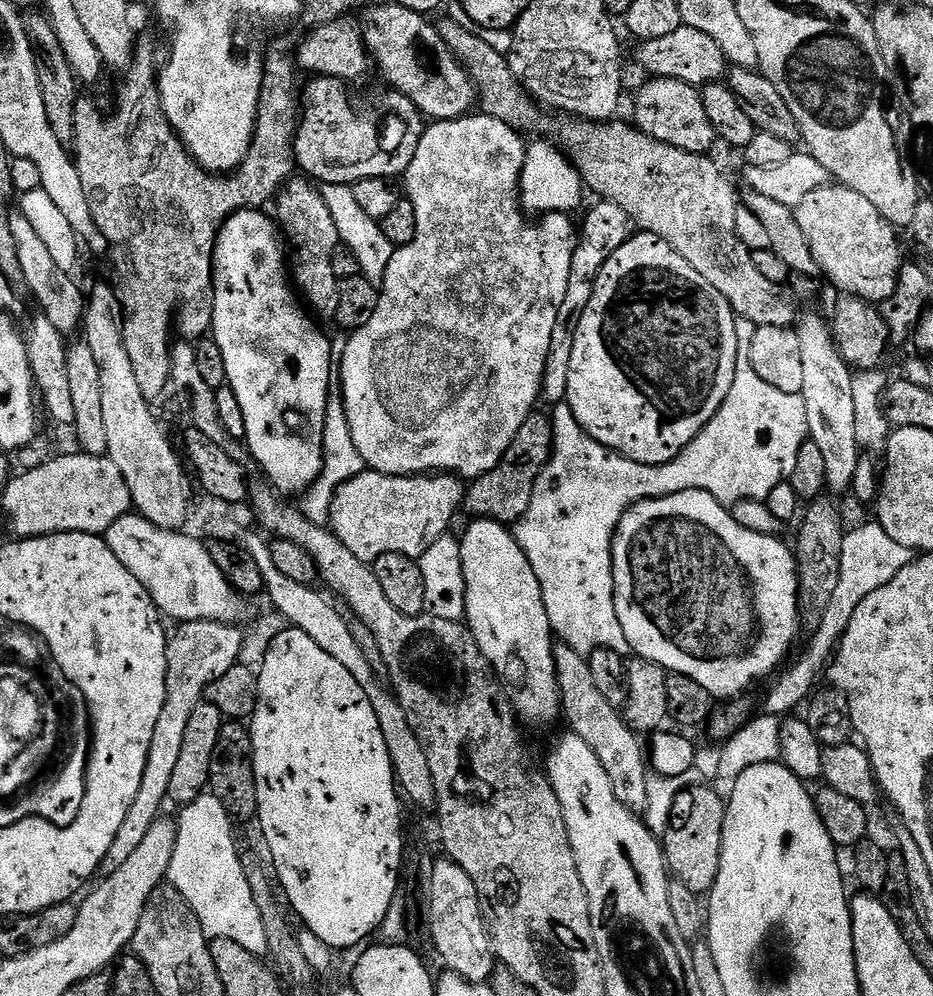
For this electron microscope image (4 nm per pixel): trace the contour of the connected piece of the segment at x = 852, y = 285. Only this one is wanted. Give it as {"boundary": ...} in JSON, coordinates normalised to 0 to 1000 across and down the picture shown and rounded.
{"boundary":[[[889,183],[885,187],[864,195],[864,200],[851,210],[855,219],[855,227],[860,227],[860,235],[864,235],[864,243],[868,245],[868,255],[872,255],[872,263],[877,263],[879,277],[887,280],[886,284],[899,293],[909,297],[917,297],[921,301],[929,301],[936,307],[942,307],[959,293],[964,283],[967,259],[965,259],[965,241],[961,230],[950,224],[945,215],[937,211],[937,207],[924,195],[905,188],[902,185]]]}

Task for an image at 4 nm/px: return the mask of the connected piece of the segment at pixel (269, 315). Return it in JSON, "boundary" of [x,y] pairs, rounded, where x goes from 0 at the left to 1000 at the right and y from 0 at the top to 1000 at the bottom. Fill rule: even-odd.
{"boundary":[[[267,211],[265,213],[252,213],[247,220],[236,229],[232,240],[232,253],[227,257],[227,279],[229,293],[229,315],[225,332],[226,340],[232,342],[234,351],[238,351],[238,363],[242,363],[242,386],[251,392],[251,400],[255,400],[255,408],[259,410],[259,420],[264,422],[265,457],[274,461],[277,469],[283,473],[282,481],[305,499],[320,499],[330,493],[330,489],[338,484],[347,467],[347,425],[349,424],[349,412],[352,411],[352,394],[354,380],[358,376],[358,354],[356,341],[341,329],[340,322],[323,306],[317,306],[313,298],[314,286],[311,284],[311,269],[307,264],[307,249],[302,244],[302,234],[293,218],[286,217],[283,211]]]}

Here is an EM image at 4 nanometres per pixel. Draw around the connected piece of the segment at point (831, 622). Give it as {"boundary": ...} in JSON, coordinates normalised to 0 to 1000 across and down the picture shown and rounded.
{"boundary":[[[942,524],[926,526],[923,530],[906,533],[898,572],[898,588],[890,600],[890,608],[885,608],[885,616],[881,624],[872,633],[870,645],[857,659],[857,664],[829,689],[823,700],[812,707],[814,714],[820,719],[844,720],[853,710],[861,708],[876,694],[875,686],[881,683],[885,672],[899,652],[900,642],[907,637],[907,629],[911,629],[911,620],[915,620],[915,612],[924,608],[924,600],[928,596],[937,596],[950,584],[958,584],[958,580],[971,567],[980,561],[979,551],[967,548],[967,544],[958,544],[950,532],[945,532]]]}

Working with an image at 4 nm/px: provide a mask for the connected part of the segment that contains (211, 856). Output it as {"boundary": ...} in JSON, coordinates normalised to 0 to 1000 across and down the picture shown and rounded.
{"boundary":[[[220,797],[208,805],[196,808],[192,812],[189,828],[189,844],[186,845],[186,861],[182,861],[182,873],[178,881],[179,887],[199,902],[204,914],[217,926],[217,934],[227,944],[245,944],[255,946],[259,954],[268,954],[268,958],[280,962],[287,960],[285,934],[281,930],[281,918],[277,918],[277,909],[272,907],[272,898],[268,898],[268,886],[264,886],[264,878],[259,873],[259,865],[253,856],[253,839],[249,830],[251,824],[245,819],[242,809],[234,805],[234,801]]]}

